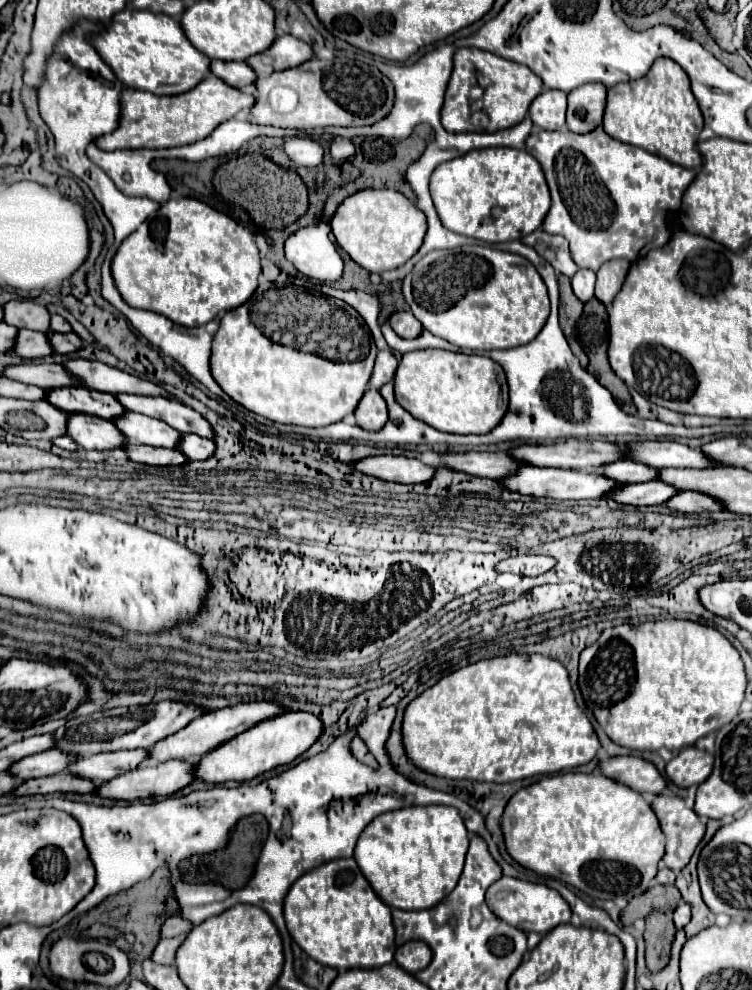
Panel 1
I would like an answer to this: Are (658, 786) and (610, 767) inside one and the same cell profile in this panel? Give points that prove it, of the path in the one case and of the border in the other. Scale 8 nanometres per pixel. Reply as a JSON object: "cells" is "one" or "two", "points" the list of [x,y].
{"cells":"one","points":[[614,771]]}

